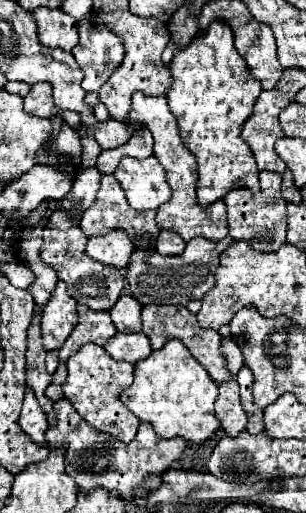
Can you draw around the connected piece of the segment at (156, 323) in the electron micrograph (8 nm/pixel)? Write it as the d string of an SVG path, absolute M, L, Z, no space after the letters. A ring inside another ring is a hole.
M150 305L150 307L142 307L142 333L150 339L150 345L154 351L162 349L164 343L168 343L170 339L180 339L186 349L194 355L194 359L208 371L208 375L214 381L222 381L222 379L230 379L230 373L226 371L224 363L222 363L222 355L218 355L218 343L220 343L220 335L210 331L210 329L202 329L196 321L196 315L192 315L184 305Z

